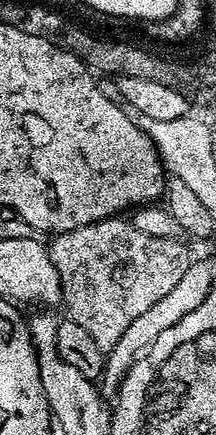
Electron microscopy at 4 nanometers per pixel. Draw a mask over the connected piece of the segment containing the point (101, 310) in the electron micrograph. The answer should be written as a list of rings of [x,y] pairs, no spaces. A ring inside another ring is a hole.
[[[123,218],[98,220],[72,232],[60,232],[52,240],[49,251],[53,266],[57,266],[57,274],[61,278],[66,315],[75,320],[77,326],[85,326],[93,342],[97,342],[97,346],[105,350],[113,347],[121,334],[125,334],[125,330],[129,330],[129,326],[137,318],[141,318],[145,310],[149,310],[149,306],[161,302],[161,298],[165,298],[165,294],[169,294],[169,290],[177,286],[177,282],[185,275],[185,270],[189,270],[193,259],[192,253],[187,253],[187,244],[184,241],[142,233]]]

